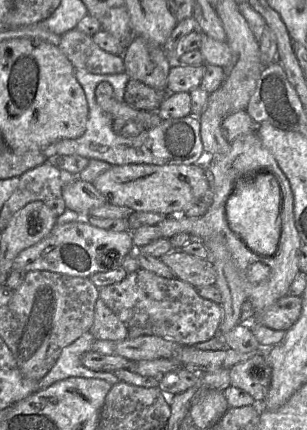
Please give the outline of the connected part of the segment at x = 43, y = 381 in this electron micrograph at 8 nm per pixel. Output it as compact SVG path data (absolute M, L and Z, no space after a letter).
M86 332L73 344L64 348L52 369L39 380L39 390L46 389L52 384L69 377L97 378L111 385L118 383L120 380L113 372L96 372L84 367L81 363L81 356L91 351L95 340L91 333Z

